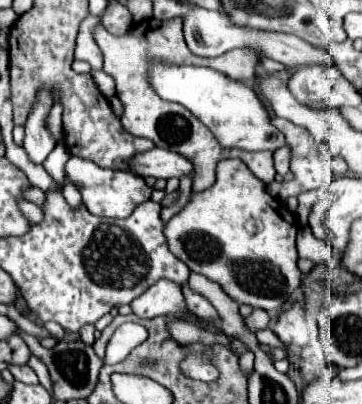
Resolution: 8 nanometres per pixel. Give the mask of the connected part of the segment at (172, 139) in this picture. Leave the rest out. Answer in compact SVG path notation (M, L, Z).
M170 18L164 20L164 24L160 20L144 20L140 24L134 26L132 34L124 34L124 36L112 36L110 32L106 32L104 26L100 26L96 30L96 42L104 54L104 72L108 76L114 78L116 82L116 94L124 104L124 114L122 114L122 126L132 134L132 136L140 136L140 138L148 138L152 140L156 146L172 150L182 154L184 158L190 158L190 162L194 162L194 184L192 188L196 192L202 192L206 188L210 188L214 184L214 176L216 176L216 164L224 158L240 158L242 162L246 162L246 166L252 170L252 174L256 178L260 178L264 184L270 184L276 176L274 164L272 164L272 152L248 152L248 150L228 150L222 148L216 138L212 136L212 132L204 132L202 122L192 116L182 104L176 102L166 102L162 98L158 98L158 94L154 94L150 82L146 82L146 66L150 66L150 58L152 52L162 52L162 60L170 62L170 64L194 64L194 66L210 66L222 74L226 74L228 78L234 78L238 82L244 80L254 80L256 78L256 68L260 64L262 54L258 54L258 50L250 50L250 48L238 48L238 50L230 50L224 56L218 58L200 58L194 56L182 36L182 18Z

